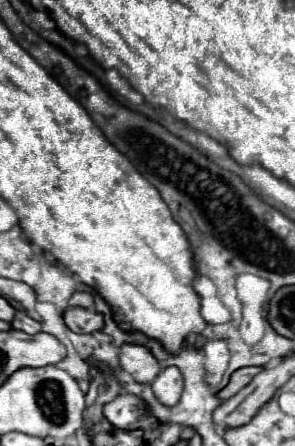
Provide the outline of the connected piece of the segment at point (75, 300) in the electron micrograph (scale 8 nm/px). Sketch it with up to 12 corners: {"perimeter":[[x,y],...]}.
{"perimeter":[[75,292],[69,306],[93,308],[91,292]]}

